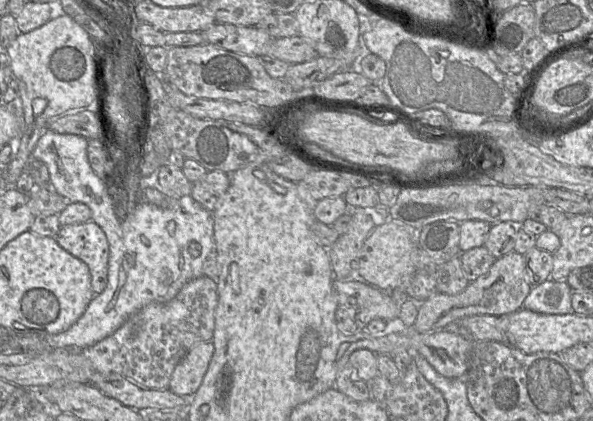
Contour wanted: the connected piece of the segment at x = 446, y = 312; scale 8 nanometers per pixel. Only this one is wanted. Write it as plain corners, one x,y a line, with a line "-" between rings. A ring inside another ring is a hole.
511,251
495,259
487,273
469,282
458,294
449,295
436,292
422,303
418,303
418,313
413,328
419,333
444,330
448,324
460,322
463,318
474,315
510,315
521,308
532,286
527,279
524,256

